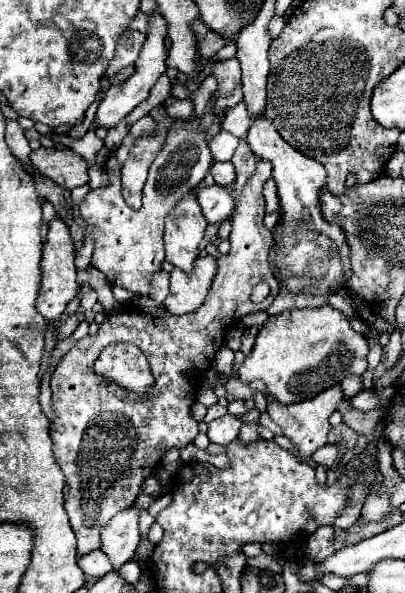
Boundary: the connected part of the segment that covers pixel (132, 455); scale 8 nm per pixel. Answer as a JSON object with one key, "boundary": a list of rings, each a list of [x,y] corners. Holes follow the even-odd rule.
{"boundary":[[[259,161],[255,173],[249,177],[245,183],[241,195],[237,197],[237,209],[233,213],[233,227],[229,235],[231,251],[227,255],[221,255],[217,259],[217,275],[213,277],[209,295],[205,297],[203,305],[187,315],[171,315],[165,313],[163,317],[153,317],[147,315],[139,309],[131,307],[117,307],[117,311],[109,311],[105,321],[99,325],[97,337],[85,337],[77,341],[77,345],[71,347],[71,351],[59,361],[53,377],[51,377],[51,407],[55,411],[55,419],[49,423],[49,435],[53,441],[53,453],[55,461],[63,469],[67,477],[65,485],[65,511],[71,521],[71,529],[77,537],[77,551],[79,555],[85,555],[89,551],[99,549],[99,533],[101,529],[109,523],[109,519],[127,509],[135,497],[141,491],[141,485],[145,481],[145,471],[153,471],[153,459],[157,457],[157,463],[161,461],[163,453],[169,451],[171,447],[185,447],[193,441],[193,437],[199,433],[195,419],[191,417],[191,405],[195,403],[195,395],[199,389],[197,383],[206,370],[213,365],[213,357],[217,349],[225,343],[227,331],[235,327],[245,315],[253,311],[265,311],[273,299],[279,293],[279,283],[273,275],[273,269],[269,265],[269,251],[275,245],[273,235],[269,229],[263,225],[263,215],[265,215],[265,199],[263,199],[263,185],[271,177],[271,163],[269,161]],[[259,281],[267,281],[271,287],[271,293],[261,301],[253,303],[249,299],[253,287]],[[111,343],[133,343],[137,345],[143,355],[149,361],[151,375],[155,379],[153,389],[149,395],[139,397],[133,391],[127,391],[119,387],[113,381],[103,379],[101,375],[93,373],[93,361],[99,357],[101,349],[105,349]]]}

